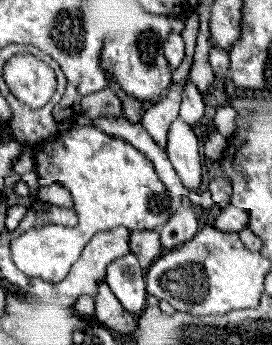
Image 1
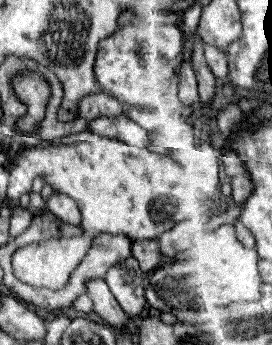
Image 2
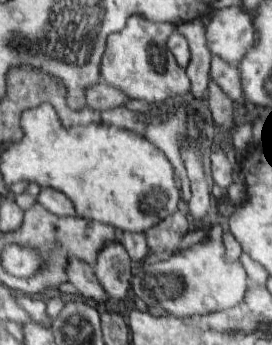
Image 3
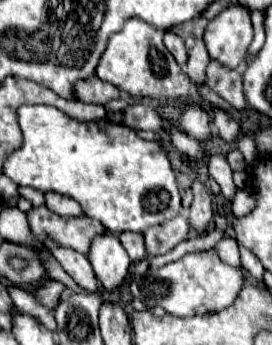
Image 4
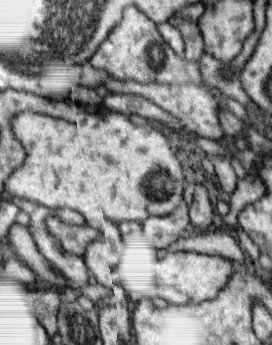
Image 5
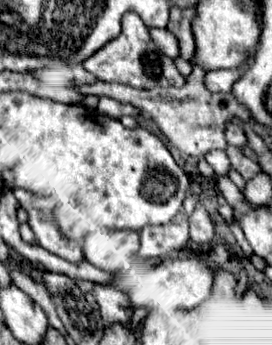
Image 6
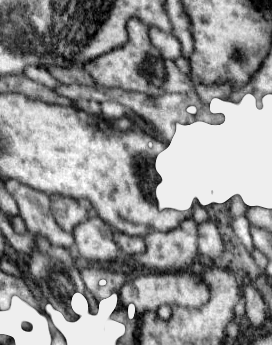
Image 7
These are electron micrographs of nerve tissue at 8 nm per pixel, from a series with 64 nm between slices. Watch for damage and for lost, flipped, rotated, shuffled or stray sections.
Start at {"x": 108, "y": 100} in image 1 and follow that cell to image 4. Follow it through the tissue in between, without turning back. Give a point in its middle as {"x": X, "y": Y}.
{"x": 93, "y": 91}

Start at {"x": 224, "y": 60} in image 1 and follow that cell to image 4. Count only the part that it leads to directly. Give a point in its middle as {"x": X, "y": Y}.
{"x": 227, "y": 82}

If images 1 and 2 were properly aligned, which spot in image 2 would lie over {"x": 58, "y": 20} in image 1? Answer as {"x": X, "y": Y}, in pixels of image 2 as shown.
{"x": 57, "y": 26}

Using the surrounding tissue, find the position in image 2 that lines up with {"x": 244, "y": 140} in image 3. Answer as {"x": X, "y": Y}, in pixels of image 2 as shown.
{"x": 233, "y": 132}

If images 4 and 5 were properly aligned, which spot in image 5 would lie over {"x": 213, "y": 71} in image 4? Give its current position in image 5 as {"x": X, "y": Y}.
{"x": 211, "y": 60}

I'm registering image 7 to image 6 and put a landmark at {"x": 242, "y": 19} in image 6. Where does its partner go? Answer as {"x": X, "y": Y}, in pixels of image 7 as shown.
{"x": 246, "y": 24}

